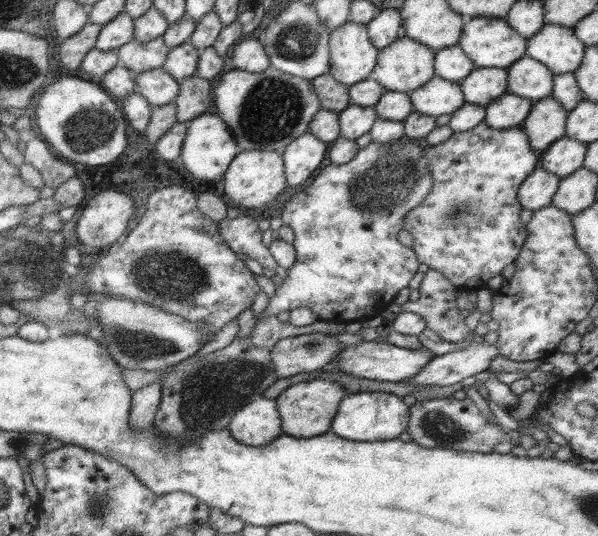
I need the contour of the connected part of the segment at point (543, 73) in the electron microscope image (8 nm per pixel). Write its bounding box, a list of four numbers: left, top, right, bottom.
[508,56,554,102]

